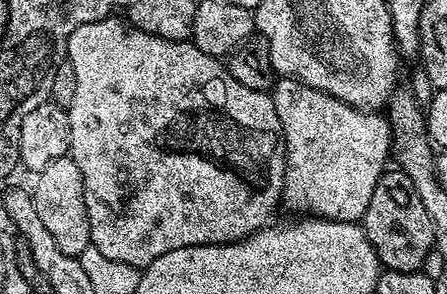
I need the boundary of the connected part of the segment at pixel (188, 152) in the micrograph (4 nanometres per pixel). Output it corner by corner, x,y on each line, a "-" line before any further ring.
125,18
101,19
88,25
80,25
66,38
66,59
76,77
76,93
72,93
70,117
69,158
80,165
80,177
84,189
84,205
88,209
90,241
100,253
112,261
124,262
145,269
172,249
238,243
255,231
261,231
271,222
270,214
282,203
282,186
286,183
286,143
282,140
282,122
276,117
273,98
267,92
248,89
232,77
225,62
213,59
208,53
196,49
192,41
177,43
152,33
144,33
131,25

